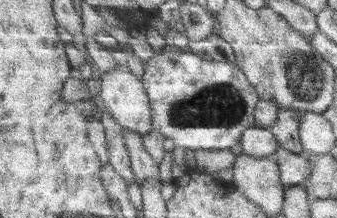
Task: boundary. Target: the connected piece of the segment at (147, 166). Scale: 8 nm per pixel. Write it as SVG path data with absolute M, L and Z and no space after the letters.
M124 128L127 147L131 154L131 165L136 175L136 183L143 185L148 178L158 180L162 175L160 163L157 163L143 147L143 135Z

